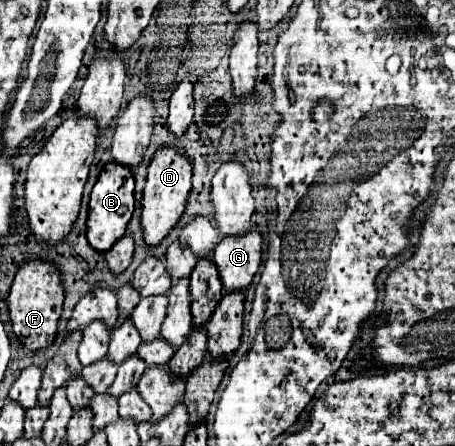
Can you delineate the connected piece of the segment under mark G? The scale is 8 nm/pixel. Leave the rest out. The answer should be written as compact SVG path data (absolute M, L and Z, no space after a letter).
M253 225L243 235L229 235L221 239L213 253L213 263L219 269L225 291L245 289L261 263L261 233Z

